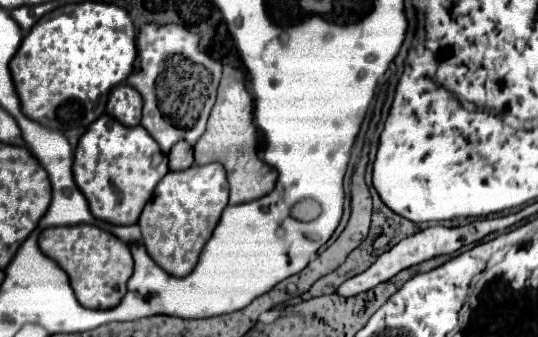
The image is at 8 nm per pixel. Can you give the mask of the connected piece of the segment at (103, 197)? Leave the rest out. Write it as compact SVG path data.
M111 116L95 120L79 138L73 162L73 176L85 194L91 214L109 224L135 224L159 180L169 172L167 156L143 126L127 128Z

